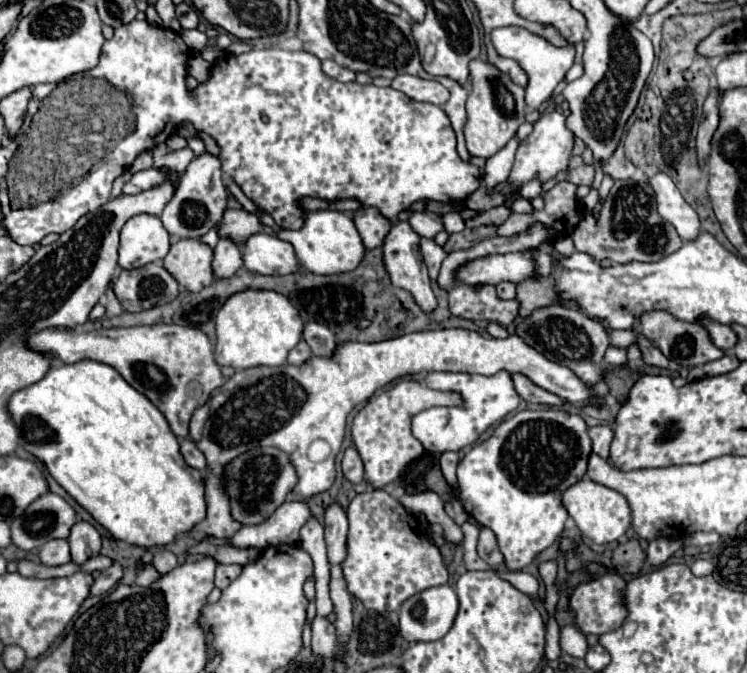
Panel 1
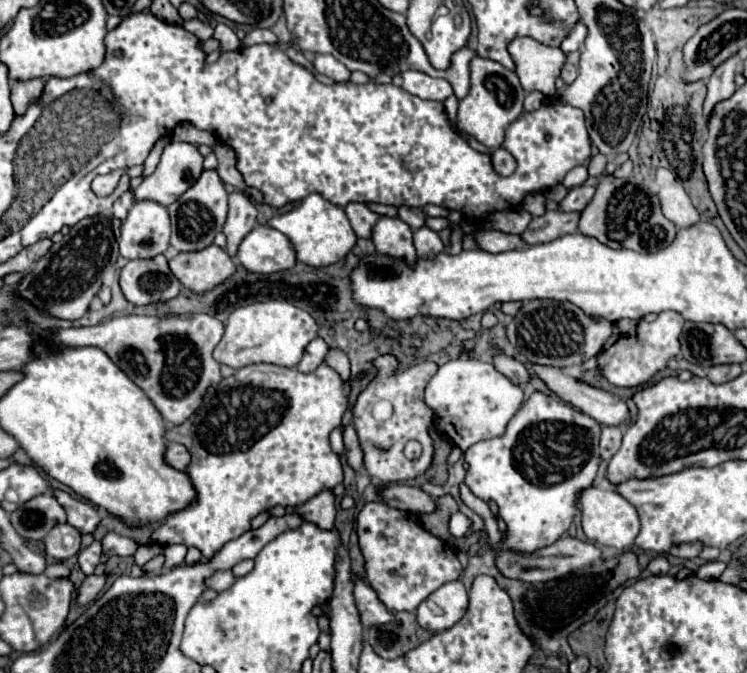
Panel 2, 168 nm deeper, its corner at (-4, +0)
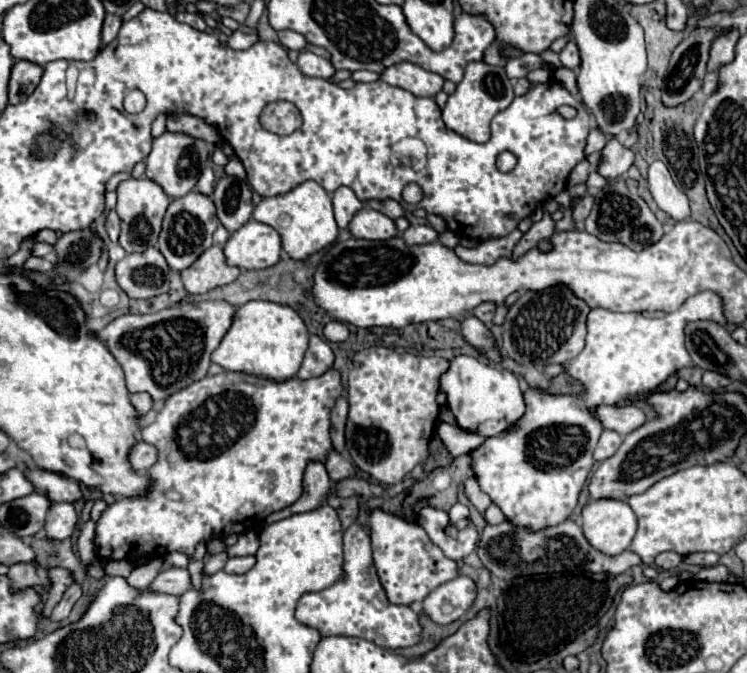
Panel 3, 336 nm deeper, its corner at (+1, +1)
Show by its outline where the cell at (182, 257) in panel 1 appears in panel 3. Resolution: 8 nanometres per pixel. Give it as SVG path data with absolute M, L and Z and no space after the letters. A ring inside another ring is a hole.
M211 246L197 258L195 264L181 272L181 280L189 294L205 294L217 286L231 284L237 276L239 268L225 264L221 246Z

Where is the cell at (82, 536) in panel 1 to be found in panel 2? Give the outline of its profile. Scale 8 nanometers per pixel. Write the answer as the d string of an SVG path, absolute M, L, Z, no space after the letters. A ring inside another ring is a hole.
M54 491L54 493L56 493L56 499L60 501L60 505L68 513L68 525L72 525L80 533L88 533L88 535L92 535L98 529L100 515L88 501L74 499L74 497L70 497L64 491Z

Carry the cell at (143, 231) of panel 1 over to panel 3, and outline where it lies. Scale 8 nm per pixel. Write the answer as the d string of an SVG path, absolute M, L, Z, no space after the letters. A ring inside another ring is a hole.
M127 178L117 186L117 214L121 218L121 236L119 244L125 248L125 252L143 252L149 246L157 246L157 236L161 232L161 222L165 216L165 210L169 206L169 196L163 192L155 180L149 178Z

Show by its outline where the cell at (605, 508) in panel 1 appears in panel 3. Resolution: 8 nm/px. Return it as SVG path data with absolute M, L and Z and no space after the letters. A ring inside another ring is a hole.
M589 500L581 520L585 538L609 556L625 552L637 532L637 516L621 500Z

